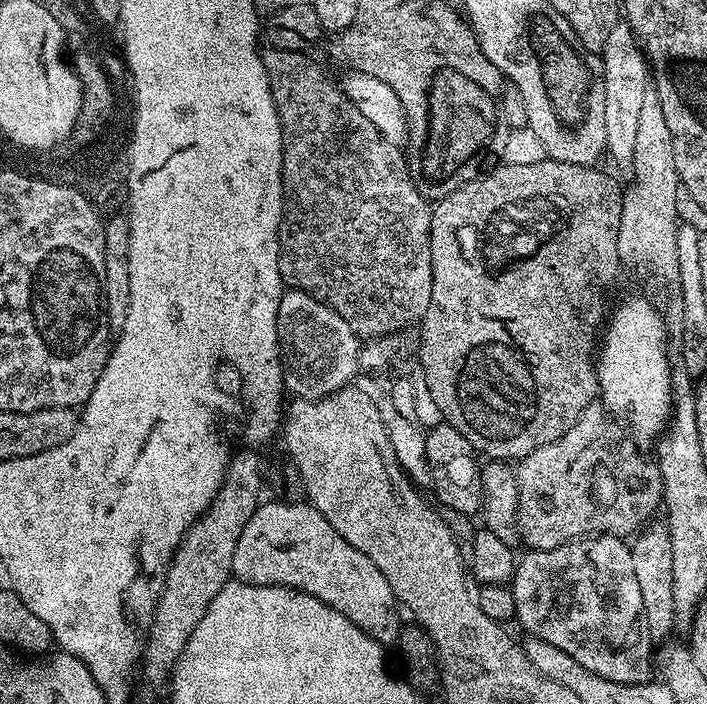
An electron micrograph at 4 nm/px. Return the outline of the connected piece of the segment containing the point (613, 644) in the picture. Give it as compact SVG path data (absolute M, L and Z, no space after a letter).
M597 534L579 540L570 540L554 550L542 550L541 552L528 550L525 553L525 556L521 555L517 559L516 572L512 575L510 581L510 587L514 594L516 620L518 624L525 628L525 633L528 636L536 636L542 642L550 642L550 646L558 646L558 650L562 650L562 654L570 654L570 658L574 658L574 662L579 662L580 665L586 666L586 670L590 670L610 682L622 682L623 684L649 683L654 676L654 648L653 645L648 645L649 633L646 631L644 619L642 590L638 590L638 578L634 578L634 558L632 557L631 547L621 537Z

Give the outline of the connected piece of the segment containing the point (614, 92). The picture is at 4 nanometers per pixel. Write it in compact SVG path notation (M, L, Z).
M627 22L612 25L602 53L604 81L606 82L606 149L618 163L627 165L634 154L634 141L638 138L638 118L642 111L642 98L650 90L650 64L645 49Z

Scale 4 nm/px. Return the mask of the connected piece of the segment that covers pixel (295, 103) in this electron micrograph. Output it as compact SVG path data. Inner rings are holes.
M265 47L262 52L266 66L266 78L270 82L270 90L274 98L274 106L278 110L278 118L282 126L282 142L284 143L284 217L280 223L280 253L278 254L278 270L289 289L310 294L316 300L328 304L347 324L356 331L360 338L388 338L391 332L400 332L423 320L430 306L430 290L432 289L432 263L430 262L430 222L432 208L429 201L414 186L412 176L408 172L408 162L401 145L386 142L382 134L346 98L340 89L337 77L331 76L316 60L311 60L308 52L287 52L281 48Z

